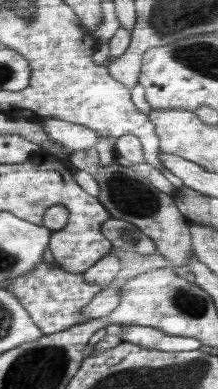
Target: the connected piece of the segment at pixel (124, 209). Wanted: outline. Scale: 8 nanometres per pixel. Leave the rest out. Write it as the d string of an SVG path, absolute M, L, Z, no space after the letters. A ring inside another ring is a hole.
M95 146L86 149L73 150L70 161L76 169L90 172L98 180L98 195L96 199L102 203L112 218L123 219L138 226L144 234L156 242L158 254L172 260L176 272L184 274L189 270L188 260L192 258L190 221L174 205L172 194L158 190L146 172L135 167L126 167L113 160L108 167L102 167L99 152Z

